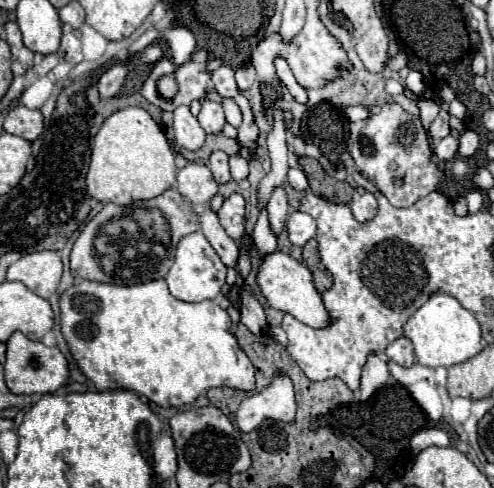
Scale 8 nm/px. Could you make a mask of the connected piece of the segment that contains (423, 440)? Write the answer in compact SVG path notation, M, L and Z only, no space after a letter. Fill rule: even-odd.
M436 427L424 429L424 431L416 433L410 439L410 447L412 447L414 455L418 455L422 449L432 447L432 445L436 445L436 447L448 447L450 445L450 439L448 439L448 435L442 429L436 429Z

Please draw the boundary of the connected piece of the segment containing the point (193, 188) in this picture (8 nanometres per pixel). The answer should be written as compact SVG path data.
M186 163L178 171L178 193L194 205L208 203L218 193L218 183L204 163Z

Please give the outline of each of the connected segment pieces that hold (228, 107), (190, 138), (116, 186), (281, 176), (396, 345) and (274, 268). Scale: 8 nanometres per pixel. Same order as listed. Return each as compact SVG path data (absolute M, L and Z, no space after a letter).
M222 99L222 107L224 107L228 123L238 128L242 124L242 113L240 113L240 108L236 105L236 101L234 99Z
M180 105L174 109L174 141L188 151L196 151L204 145L206 133L200 127L198 119L190 113L188 105Z
M126 107L110 115L94 137L90 169L86 175L88 195L102 203L128 205L132 201L154 199L174 185L174 153L164 135L164 127L156 123L146 109Z
M282 113L274 115L274 129L268 135L268 151L272 159L272 171L258 185L258 207L266 205L268 195L272 193L272 187L276 187L276 183L286 183L288 147L286 147L286 127Z
M398 337L394 343L386 347L386 357L390 361L396 361L398 365L410 367L414 363L414 347L408 337Z
M282 251L264 255L258 265L256 283L270 307L290 313L298 321L302 321L310 327L324 327L324 323L328 323L328 313L324 311L324 303L320 303L320 293L316 291L316 287L312 283L312 273L308 271L308 267L304 267L304 263L296 261L294 257L282 253Z

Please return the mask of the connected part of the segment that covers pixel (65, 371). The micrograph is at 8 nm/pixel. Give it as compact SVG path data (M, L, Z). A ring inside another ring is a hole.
M14 331L6 345L8 345L8 351L6 351L6 363L4 363L4 377L12 393L18 393L18 395L56 393L62 385L68 383L68 377L70 377L68 361L58 347L46 347L42 341L30 341L20 331Z

